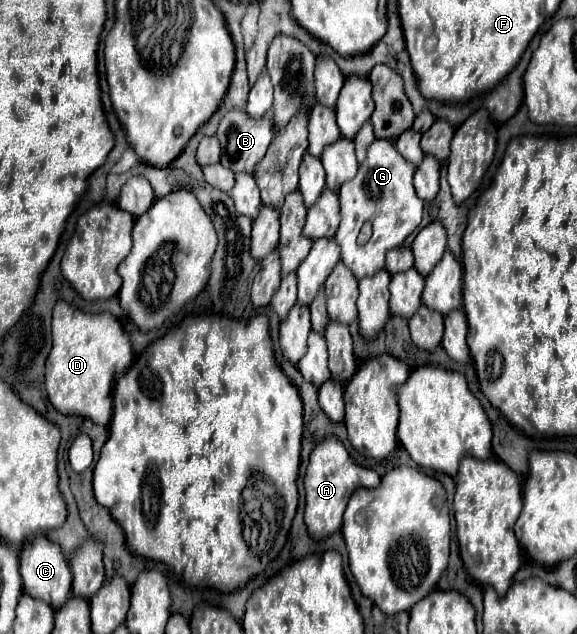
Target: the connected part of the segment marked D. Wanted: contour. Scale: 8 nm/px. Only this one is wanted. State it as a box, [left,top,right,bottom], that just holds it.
[46,300,132,424]

